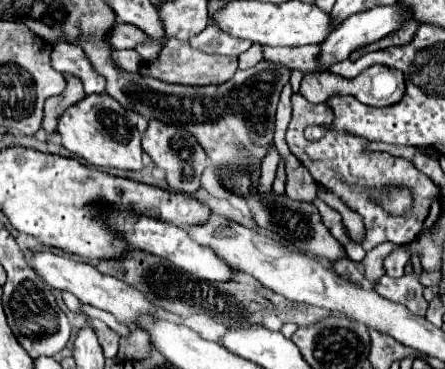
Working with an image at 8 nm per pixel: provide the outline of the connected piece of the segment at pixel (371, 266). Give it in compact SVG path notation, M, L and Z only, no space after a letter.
M381 243L379 247L371 249L365 259L361 261L363 265L363 273L365 273L365 279L369 283L377 283L377 279L381 279L385 275L385 269L383 269L383 259L395 249L393 243Z

